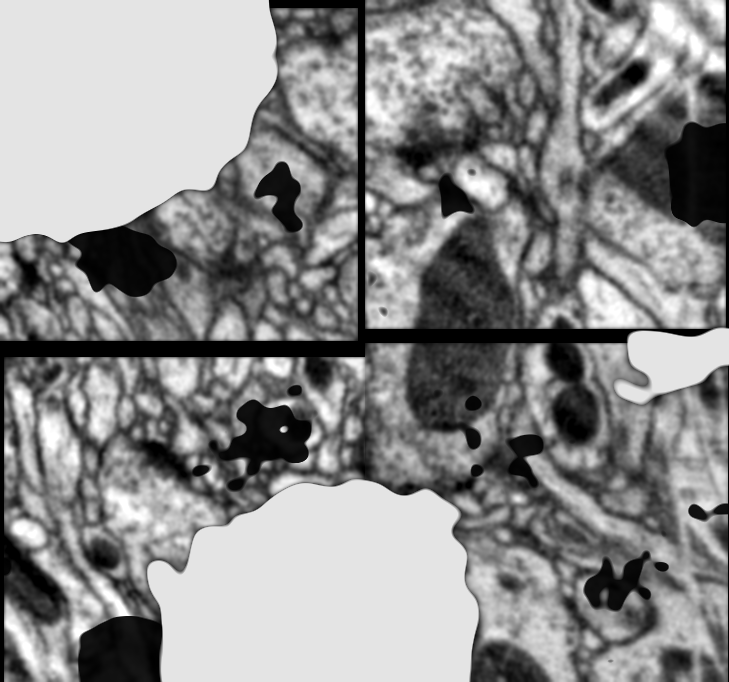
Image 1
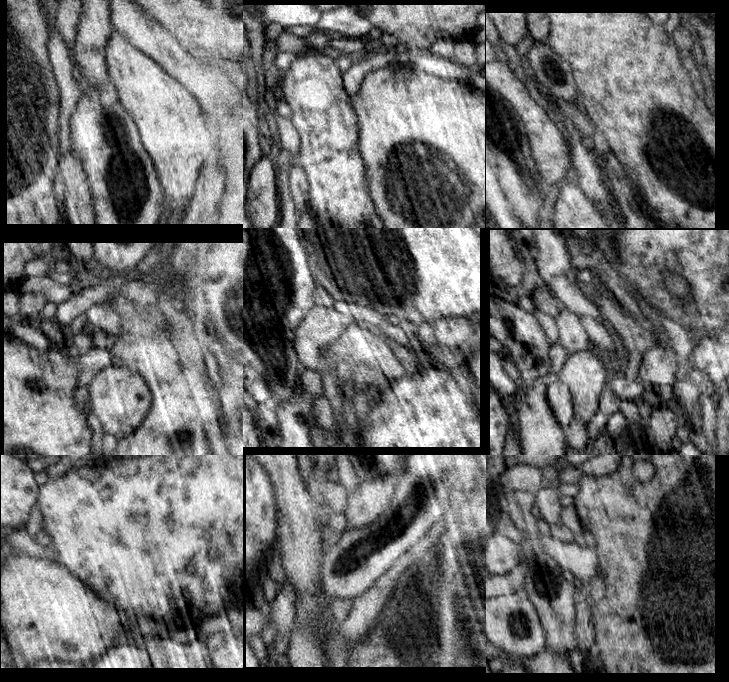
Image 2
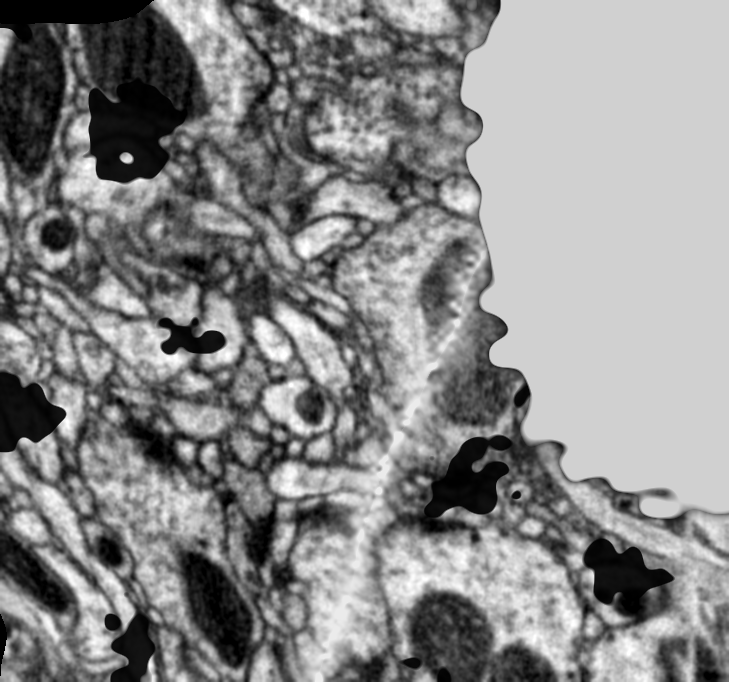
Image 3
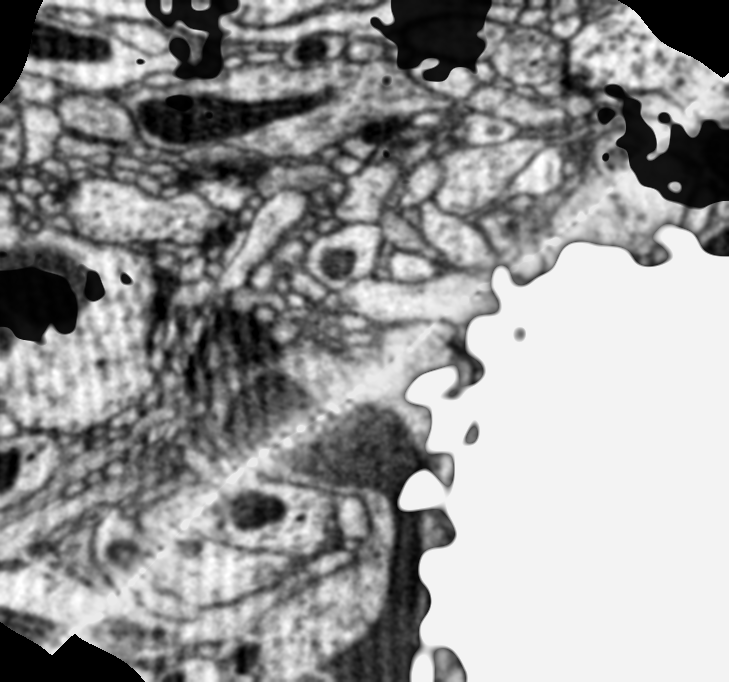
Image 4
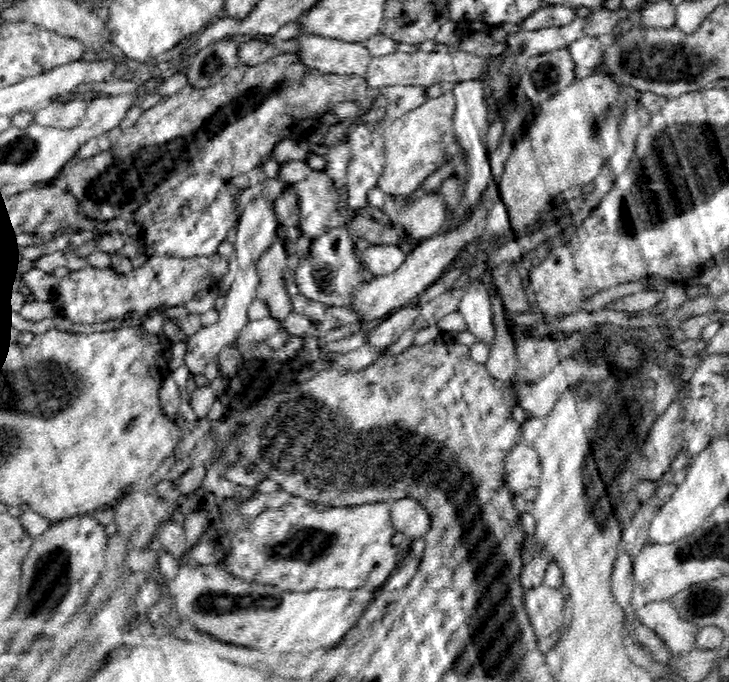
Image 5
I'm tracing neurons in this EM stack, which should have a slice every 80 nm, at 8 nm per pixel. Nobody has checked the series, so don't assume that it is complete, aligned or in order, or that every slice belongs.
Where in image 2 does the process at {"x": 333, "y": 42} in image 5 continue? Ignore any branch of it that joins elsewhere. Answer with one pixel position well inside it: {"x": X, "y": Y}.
{"x": 584, "y": 373}

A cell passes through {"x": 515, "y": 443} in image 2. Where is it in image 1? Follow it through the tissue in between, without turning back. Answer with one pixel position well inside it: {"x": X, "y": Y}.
{"x": 30, "y": 502}

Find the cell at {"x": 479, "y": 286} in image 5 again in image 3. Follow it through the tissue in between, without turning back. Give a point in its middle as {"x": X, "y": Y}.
{"x": 314, "y": 240}

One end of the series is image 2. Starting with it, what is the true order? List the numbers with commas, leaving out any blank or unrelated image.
2, 1, 3, 4, 5

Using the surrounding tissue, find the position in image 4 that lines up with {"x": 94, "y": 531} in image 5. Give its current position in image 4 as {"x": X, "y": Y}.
{"x": 55, "y": 453}

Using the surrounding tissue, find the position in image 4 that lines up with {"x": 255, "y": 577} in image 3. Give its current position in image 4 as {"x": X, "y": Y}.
{"x": 204, "y": 159}

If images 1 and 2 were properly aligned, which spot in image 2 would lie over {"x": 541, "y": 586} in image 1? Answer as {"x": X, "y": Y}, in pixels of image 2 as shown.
{"x": 64, "y": 387}

